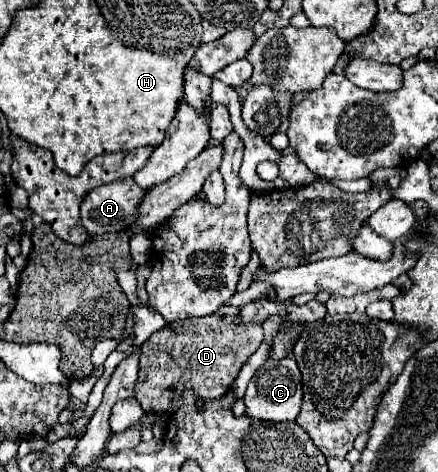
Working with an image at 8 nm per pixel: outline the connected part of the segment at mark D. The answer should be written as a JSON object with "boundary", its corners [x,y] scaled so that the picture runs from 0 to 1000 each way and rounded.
{"boundary":[[[502,648],[484,669],[402,678],[402,686],[379,686],[324,729],[311,847],[329,873],[402,873],[416,831],[429,822],[466,847],[507,843],[525,826],[553,775],[603,720],[594,686],[534,686],[543,661],[543,653]]]}

